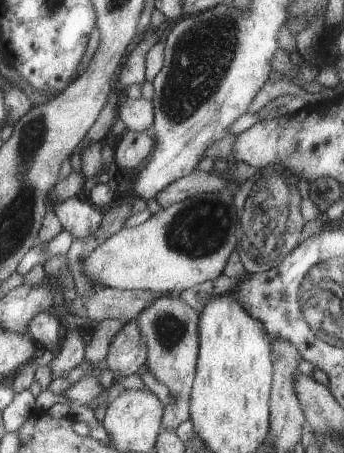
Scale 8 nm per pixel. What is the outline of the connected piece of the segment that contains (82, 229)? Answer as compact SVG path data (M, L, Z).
M78 197L68 198L56 205L53 203L53 206L63 228L71 232L74 239L93 235L103 222L104 213L94 204L83 202Z

